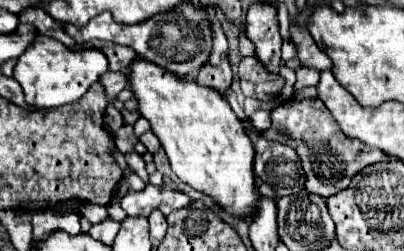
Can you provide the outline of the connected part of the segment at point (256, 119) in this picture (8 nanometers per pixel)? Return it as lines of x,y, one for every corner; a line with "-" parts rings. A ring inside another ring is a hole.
256,111
250,119
258,131
266,131
270,127
270,111

